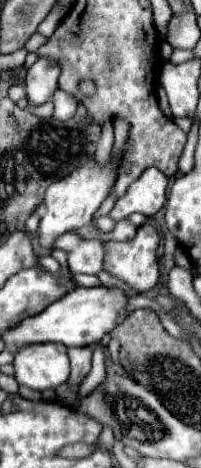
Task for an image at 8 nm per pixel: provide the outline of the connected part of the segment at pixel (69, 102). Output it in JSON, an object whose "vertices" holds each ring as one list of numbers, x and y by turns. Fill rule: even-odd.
{"vertices":[[56,91,54,93,54,119,58,119,58,121,66,121,66,119,70,119,70,117,74,117,74,113,76,113,76,107,78,107,78,101,72,97,72,95,68,95,66,91]]}

